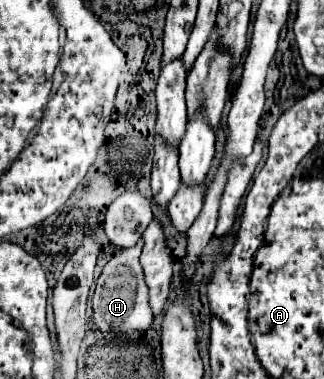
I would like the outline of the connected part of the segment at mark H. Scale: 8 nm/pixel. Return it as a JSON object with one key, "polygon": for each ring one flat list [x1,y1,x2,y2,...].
{"polygon":[[139,239,137,245,129,249,119,249,111,261,103,267,97,287,93,293,93,321,101,331,115,331,115,333,125,333,125,331,145,331,151,321,151,305,149,305,149,289,145,285,145,275,143,267,139,263,139,255,143,249,143,239]]}

